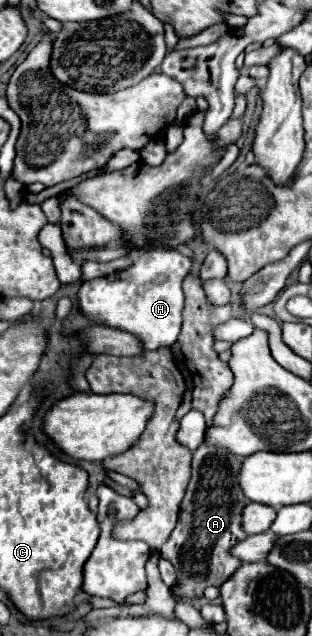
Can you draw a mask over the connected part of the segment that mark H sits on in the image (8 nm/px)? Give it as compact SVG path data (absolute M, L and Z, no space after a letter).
M148 251L128 269L86 281L78 291L80 309L114 329L124 329L140 337L146 349L170 347L176 343L182 325L184 293L182 281L190 273L192 260L177 251Z

